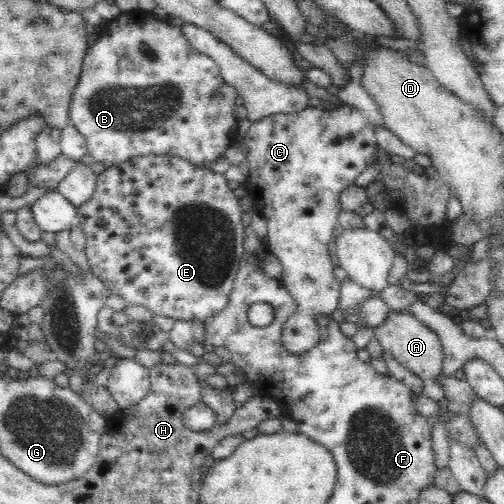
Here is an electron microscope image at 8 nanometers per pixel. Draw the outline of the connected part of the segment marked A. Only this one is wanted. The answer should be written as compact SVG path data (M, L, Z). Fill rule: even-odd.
M391 311L388 317L381 326L373 328L382 350L388 352L406 370L424 381L440 376L445 357L437 334L408 311Z

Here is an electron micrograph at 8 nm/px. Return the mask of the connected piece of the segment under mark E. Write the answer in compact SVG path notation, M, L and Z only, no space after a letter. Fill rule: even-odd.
M150 154L150 156L134 156L126 162L120 162L118 166L107 167L97 176L97 183L90 200L80 204L77 208L77 222L86 237L85 253L87 262L91 267L94 276L103 281L112 294L126 300L127 305L139 305L146 307L154 313L154 316L161 315L175 321L200 321L210 319L210 316L222 313L226 306L229 306L230 292L237 272L240 268L240 260L245 255L244 247L244 225L242 225L242 211L240 210L239 199L232 193L233 185L219 172L212 172L209 167L196 166L187 160L171 154Z

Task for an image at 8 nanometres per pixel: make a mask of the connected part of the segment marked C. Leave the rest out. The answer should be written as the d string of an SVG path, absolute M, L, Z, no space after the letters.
M345 104L337 105L335 110L308 106L294 114L270 114L254 121L245 134L249 164L245 190L253 198L254 209L266 220L267 235L263 241L269 252L280 260L283 268L281 284L297 305L297 312L282 325L281 343L290 353L301 354L315 348L320 342L317 316L330 317L338 310L341 282L332 273L335 266L328 253L328 242L332 240L332 232L343 210L339 203L340 192L355 184L360 173L374 163L377 148L374 129L361 110Z

